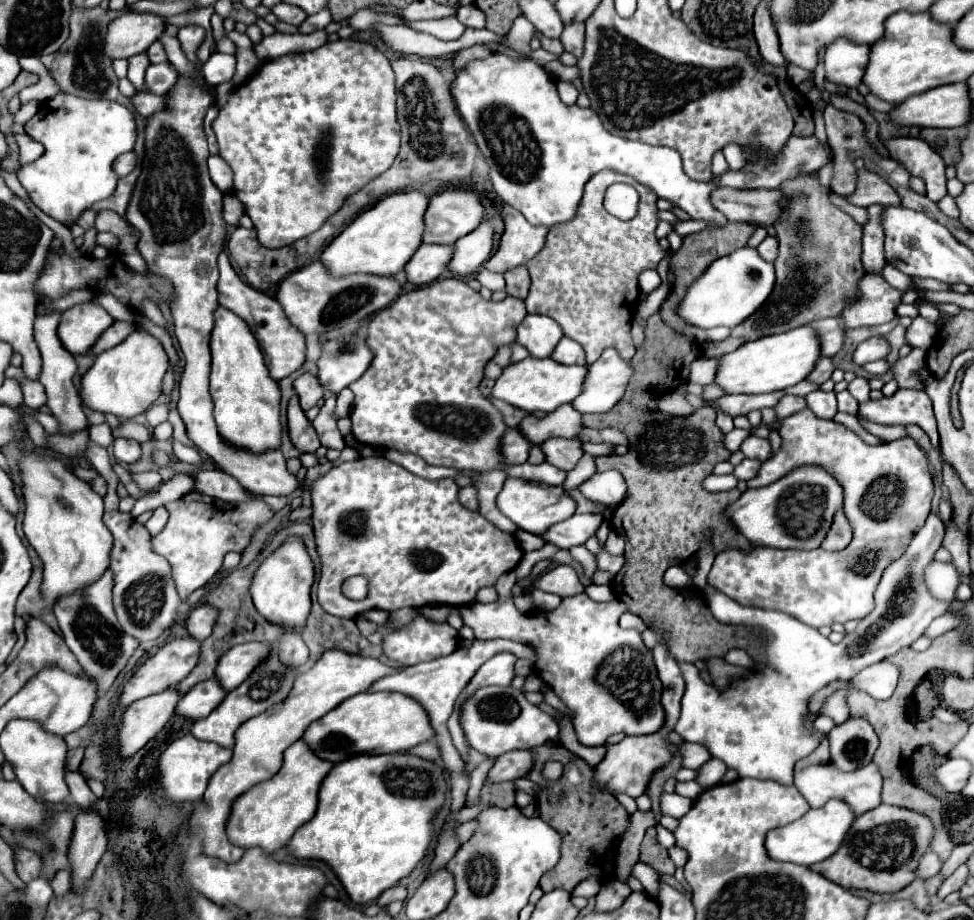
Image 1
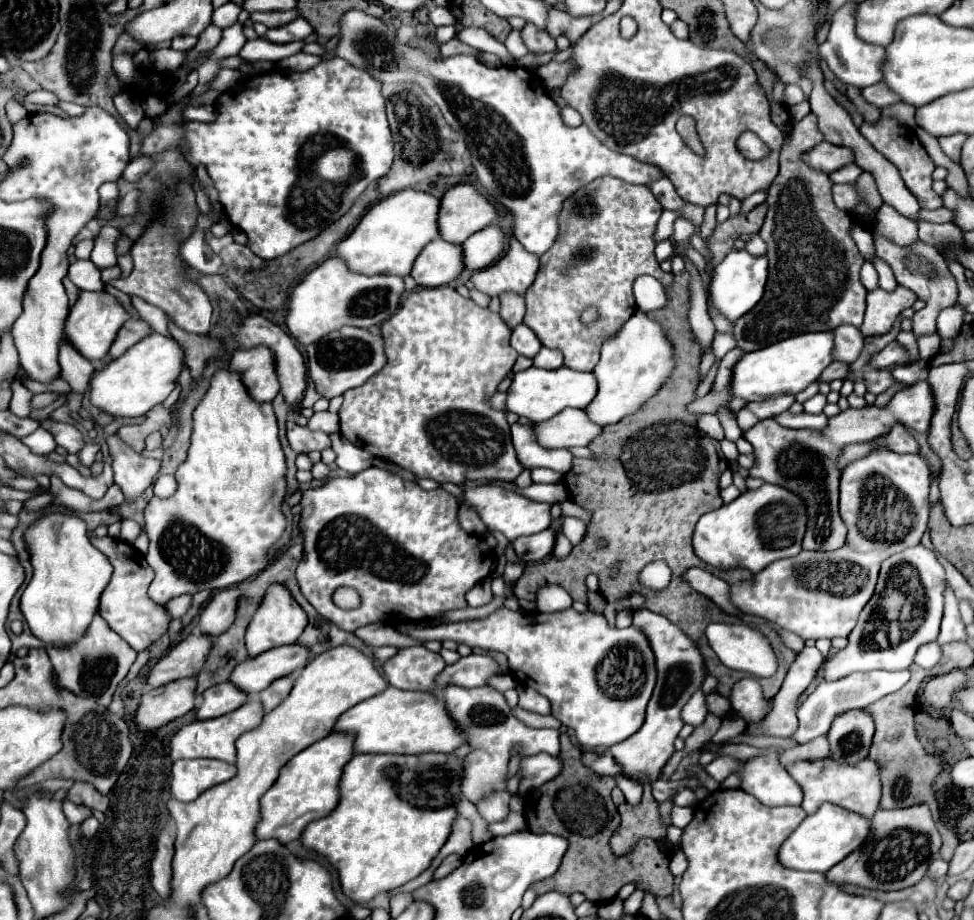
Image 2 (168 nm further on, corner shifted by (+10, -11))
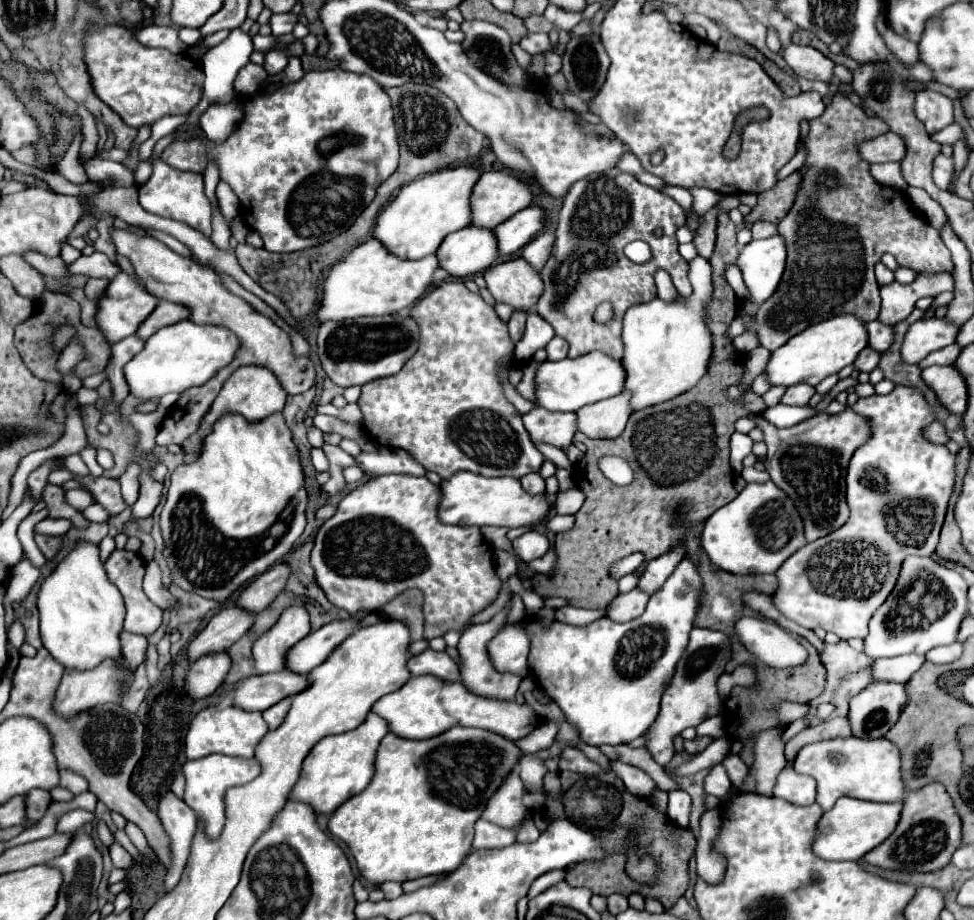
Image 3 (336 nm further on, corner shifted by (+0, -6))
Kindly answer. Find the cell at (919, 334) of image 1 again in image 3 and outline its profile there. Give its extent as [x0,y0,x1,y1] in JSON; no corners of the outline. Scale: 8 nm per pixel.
[755,92,953,352]

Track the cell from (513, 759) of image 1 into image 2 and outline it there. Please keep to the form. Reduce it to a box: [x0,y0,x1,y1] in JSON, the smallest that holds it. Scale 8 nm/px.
[521,753,563,793]

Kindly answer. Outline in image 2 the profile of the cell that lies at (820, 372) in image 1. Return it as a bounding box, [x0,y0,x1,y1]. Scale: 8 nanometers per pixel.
[819,363,849,383]

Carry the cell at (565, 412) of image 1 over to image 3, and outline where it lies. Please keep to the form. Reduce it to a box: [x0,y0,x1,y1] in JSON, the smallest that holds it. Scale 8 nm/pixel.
[577,392,631,438]

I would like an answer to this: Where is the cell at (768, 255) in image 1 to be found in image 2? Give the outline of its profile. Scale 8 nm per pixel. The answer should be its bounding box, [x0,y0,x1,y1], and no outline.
[745,235,767,255]

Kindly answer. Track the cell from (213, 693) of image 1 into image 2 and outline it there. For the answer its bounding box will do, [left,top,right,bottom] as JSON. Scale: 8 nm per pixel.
[195,683,249,719]

